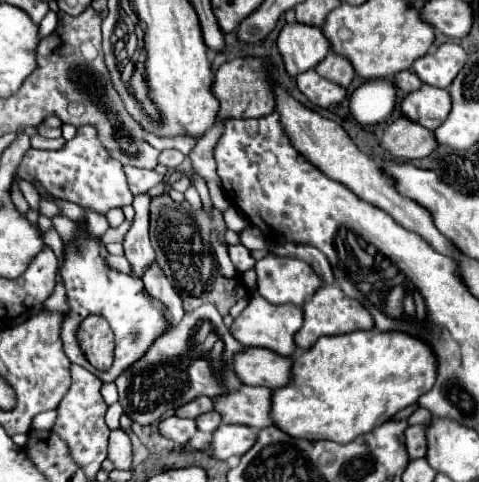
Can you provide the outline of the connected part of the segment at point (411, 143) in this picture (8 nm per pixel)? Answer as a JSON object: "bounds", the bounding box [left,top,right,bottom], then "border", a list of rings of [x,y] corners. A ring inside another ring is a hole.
{"bounds":[382,117,438,161],"border":[[[400,117],[384,129],[382,147],[388,149],[396,159],[412,161],[428,157],[438,147],[438,141],[430,129]]]}

